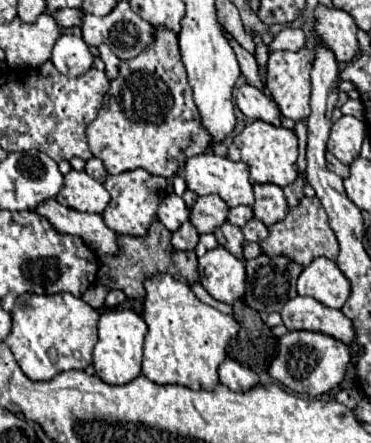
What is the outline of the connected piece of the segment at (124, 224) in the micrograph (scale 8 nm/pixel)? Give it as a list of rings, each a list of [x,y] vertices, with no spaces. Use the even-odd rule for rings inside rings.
[[[134,169],[134,171],[124,171],[120,175],[108,175],[104,187],[112,195],[112,201],[108,203],[106,211],[102,213],[104,223],[116,231],[118,235],[136,235],[144,237],[150,229],[150,225],[158,219],[156,209],[160,205],[160,197],[166,189],[166,179],[150,175],[144,169]]]

